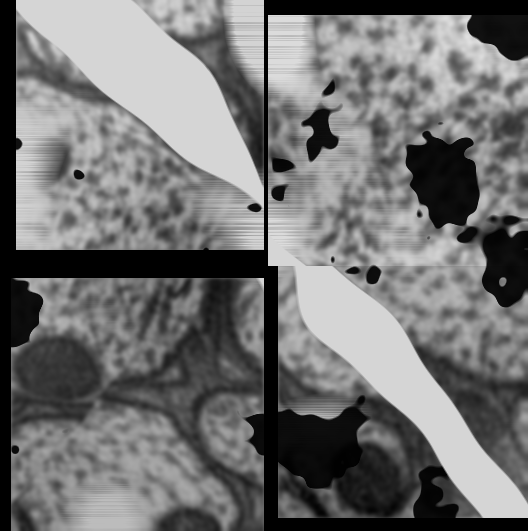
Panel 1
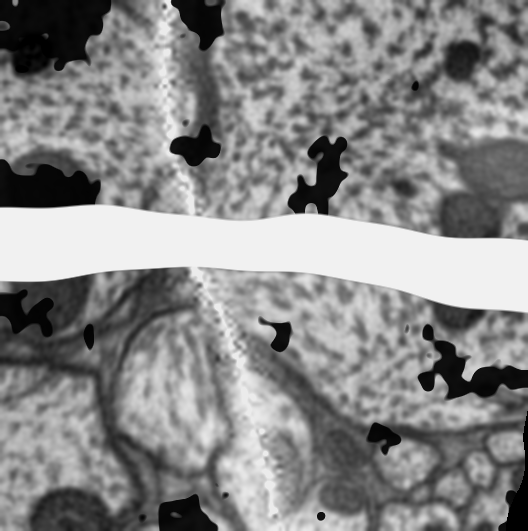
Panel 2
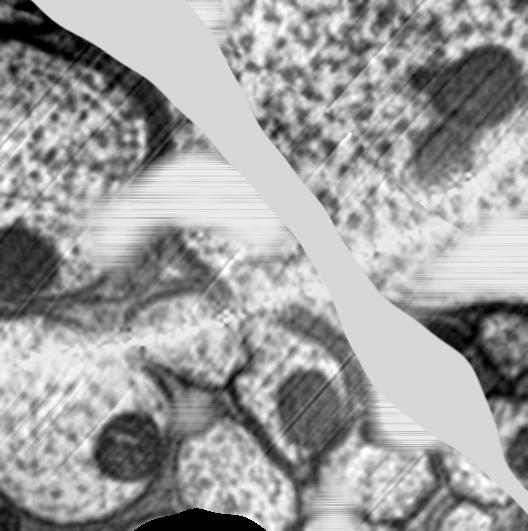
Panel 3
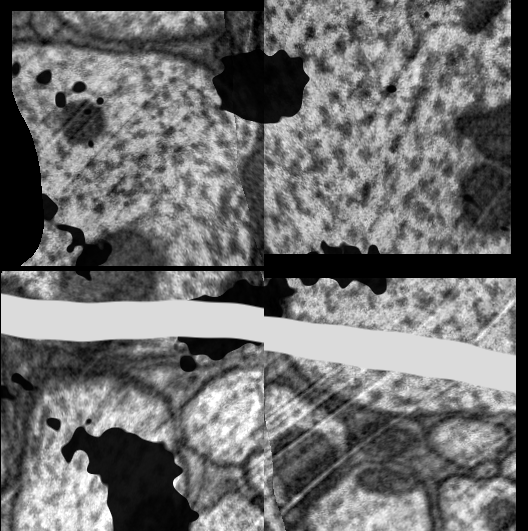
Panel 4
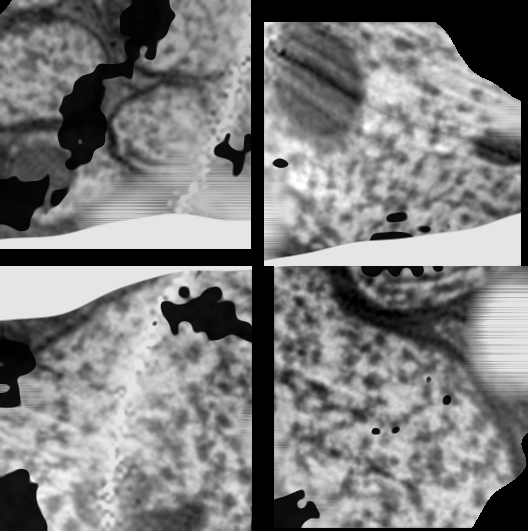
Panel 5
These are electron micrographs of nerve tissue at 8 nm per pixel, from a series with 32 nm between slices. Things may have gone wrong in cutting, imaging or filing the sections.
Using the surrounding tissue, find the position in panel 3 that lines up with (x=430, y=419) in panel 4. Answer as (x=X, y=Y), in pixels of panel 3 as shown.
(x=473, y=312)

